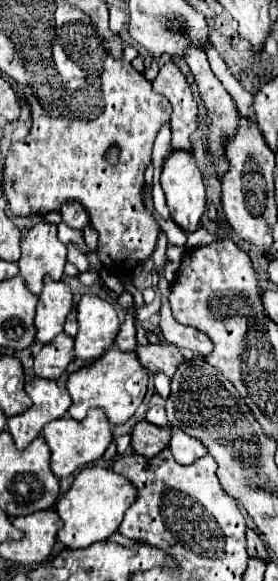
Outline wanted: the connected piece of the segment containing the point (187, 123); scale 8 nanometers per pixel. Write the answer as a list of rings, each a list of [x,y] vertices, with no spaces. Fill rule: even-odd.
[[[160,55],[158,67],[160,73],[152,81],[152,87],[156,93],[164,95],[172,105],[172,149],[192,151],[190,137],[198,129],[198,109],[190,85],[172,61],[172,55]]]

